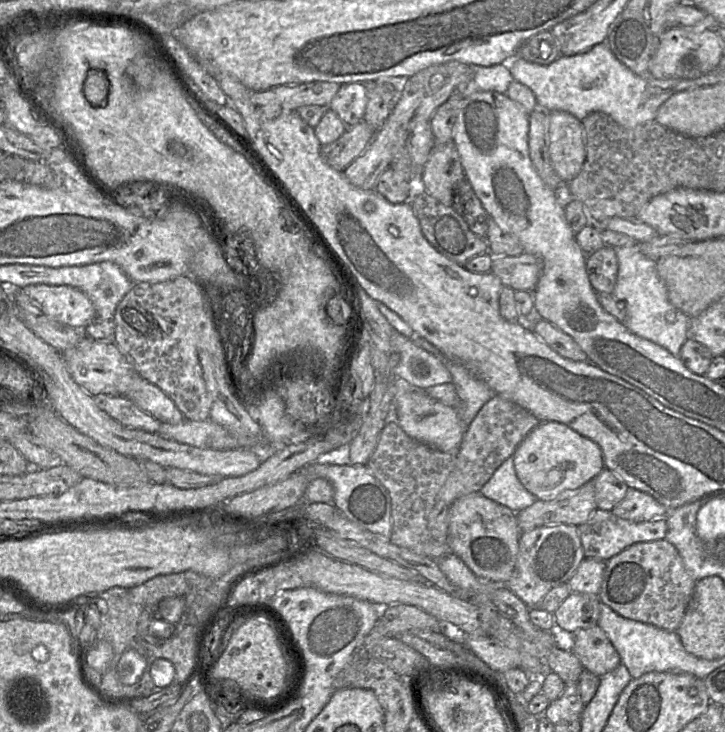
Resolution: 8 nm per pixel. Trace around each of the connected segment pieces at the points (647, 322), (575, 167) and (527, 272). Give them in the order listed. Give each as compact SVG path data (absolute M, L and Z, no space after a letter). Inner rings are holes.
M637 243L629 247L613 248L618 259L618 275L612 296L624 311L623 324L633 334L678 357L681 346L688 338L690 318L668 300L667 288L658 274L657 261L642 254Z
M568 112L549 114L549 157L552 167L566 184L581 171L586 158L585 134L580 120Z
M527 253L494 257L491 272L499 277L503 287L533 293L542 272L542 262Z

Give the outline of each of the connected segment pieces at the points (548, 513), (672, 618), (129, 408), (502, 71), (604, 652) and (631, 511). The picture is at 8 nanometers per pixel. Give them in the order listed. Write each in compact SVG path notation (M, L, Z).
M593 480L582 487L565 491L552 501L536 500L516 513L520 536L535 528L565 524L575 527L585 523L597 510Z
M666 539L639 542L605 561L598 598L624 618L677 632L695 583L686 571L677 549Z
M97 394L93 398L101 410L125 427L158 433L161 422L126 396Z
M502 64L475 67L465 88L465 94L478 91L494 91L505 94L513 80L511 72Z
M598 625L575 632L569 638L569 649L579 658L585 670L599 677L621 664L618 652Z
M629 488L625 497L612 510L617 517L631 522L646 522L665 517L668 509L645 492Z

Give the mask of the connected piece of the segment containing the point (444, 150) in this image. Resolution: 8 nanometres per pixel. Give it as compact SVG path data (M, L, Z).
M454 144L435 145L420 176L429 195L446 206L452 206L457 186L466 179Z

